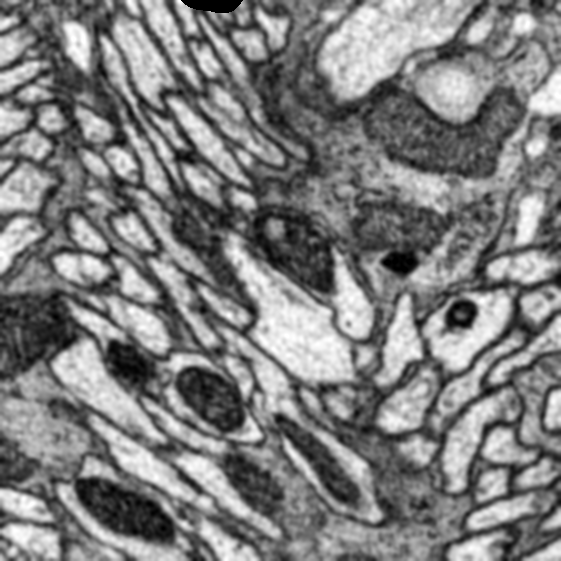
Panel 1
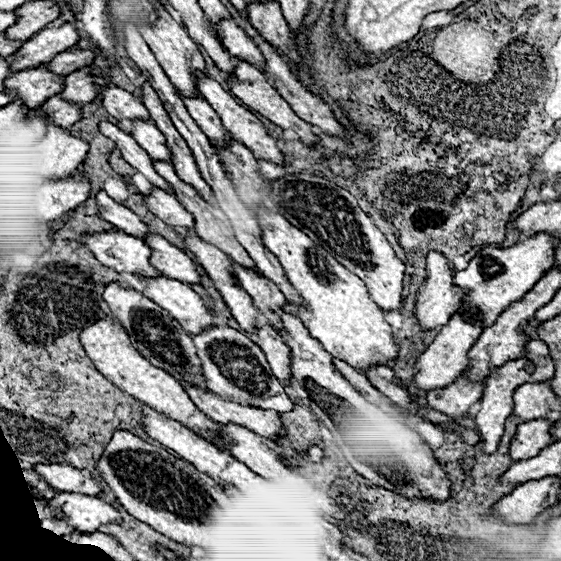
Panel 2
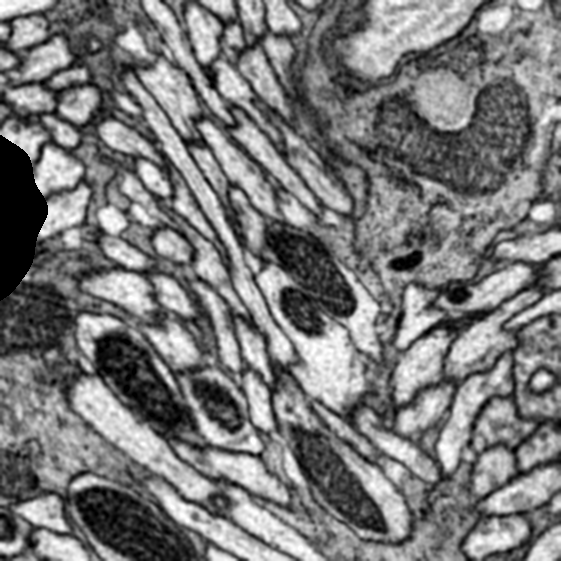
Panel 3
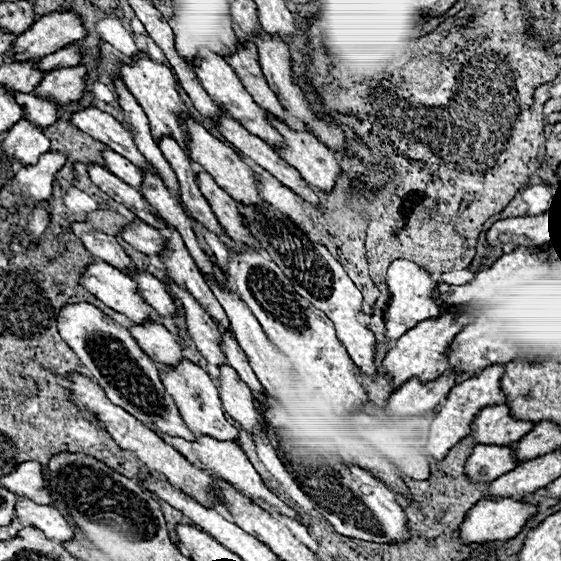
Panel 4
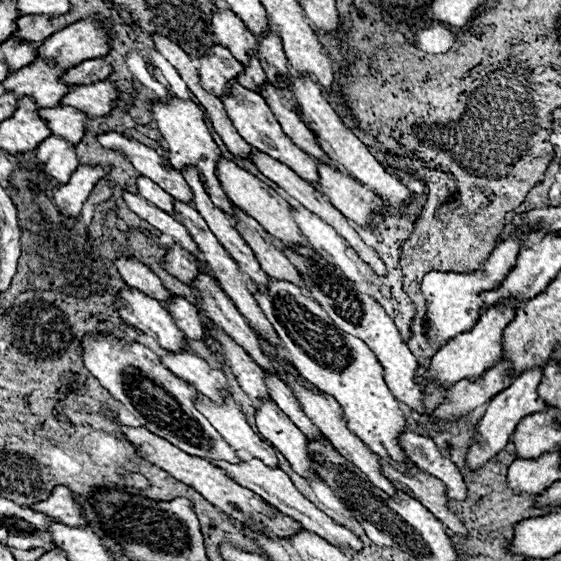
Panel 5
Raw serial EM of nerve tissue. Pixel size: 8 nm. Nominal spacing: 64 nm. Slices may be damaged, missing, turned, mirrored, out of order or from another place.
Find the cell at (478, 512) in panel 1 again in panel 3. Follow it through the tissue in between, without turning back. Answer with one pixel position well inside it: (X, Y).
(530, 493)

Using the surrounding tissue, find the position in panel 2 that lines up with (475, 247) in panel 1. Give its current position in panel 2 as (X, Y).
(498, 206)

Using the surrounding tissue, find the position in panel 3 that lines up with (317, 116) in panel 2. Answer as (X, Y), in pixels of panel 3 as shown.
(302, 163)

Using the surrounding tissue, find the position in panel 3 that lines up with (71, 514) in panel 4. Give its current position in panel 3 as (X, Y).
(97, 544)

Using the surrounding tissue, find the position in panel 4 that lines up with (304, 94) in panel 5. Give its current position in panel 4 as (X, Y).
(283, 74)

